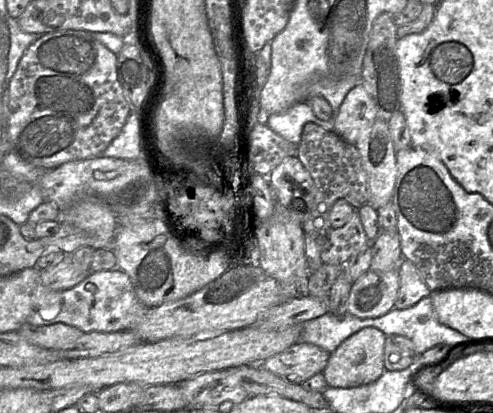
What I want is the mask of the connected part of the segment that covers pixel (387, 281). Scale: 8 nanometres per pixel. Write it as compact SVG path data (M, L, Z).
M368 270L353 282L347 302L347 313L358 318L377 318L394 306L399 290L399 270Z

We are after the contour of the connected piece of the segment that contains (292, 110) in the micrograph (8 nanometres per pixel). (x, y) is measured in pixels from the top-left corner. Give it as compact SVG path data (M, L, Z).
M308 101L294 104L288 110L271 114L266 125L287 141L298 146L306 123L314 123L326 130L334 131L334 119L321 120L316 117Z

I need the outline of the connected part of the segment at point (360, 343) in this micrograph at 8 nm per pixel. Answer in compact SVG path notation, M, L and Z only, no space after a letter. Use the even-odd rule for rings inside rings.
M366 327L343 341L330 354L328 363L322 371L327 387L352 388L376 381L385 371L384 343L386 335L374 327Z

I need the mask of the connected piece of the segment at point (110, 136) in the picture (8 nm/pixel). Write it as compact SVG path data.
M60 30L39 37L23 54L9 85L8 135L12 149L22 161L43 169L103 156L130 113L131 105L117 78L117 54L84 30Z

